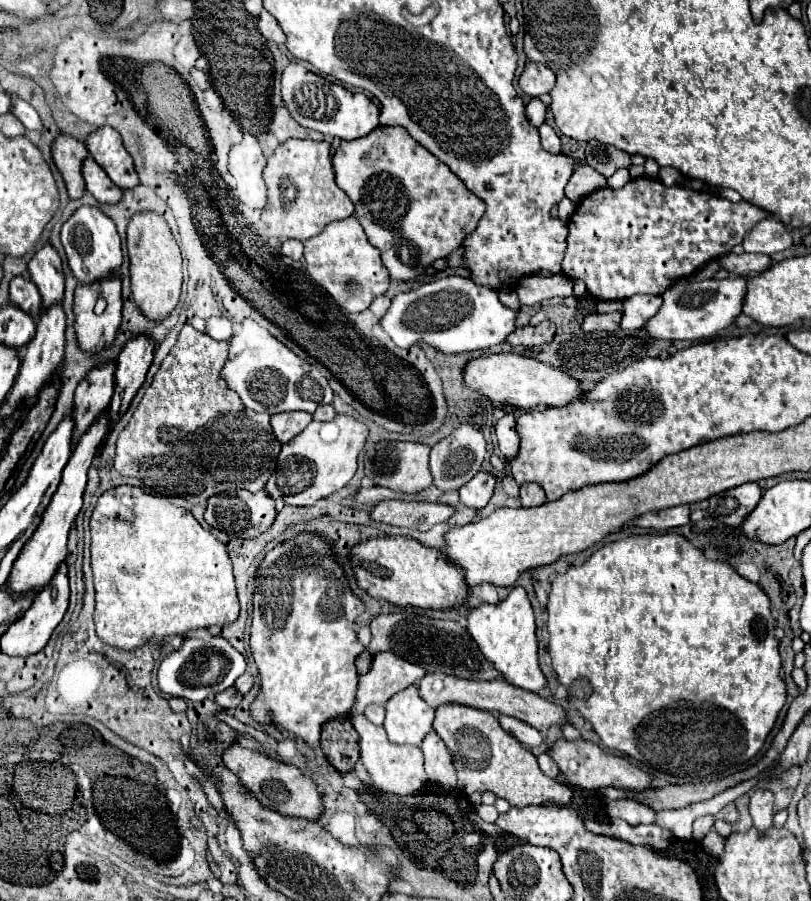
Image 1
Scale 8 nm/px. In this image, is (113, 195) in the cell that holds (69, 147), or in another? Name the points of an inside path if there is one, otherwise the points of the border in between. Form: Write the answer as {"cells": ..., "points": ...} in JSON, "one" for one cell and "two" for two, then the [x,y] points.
{"cells":"two","points":[[86,192],[85,179],[83,178],[82,169],[83,162],[90,155]]}

